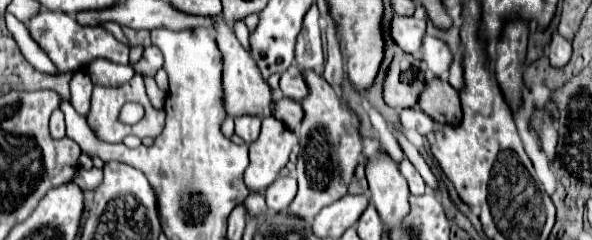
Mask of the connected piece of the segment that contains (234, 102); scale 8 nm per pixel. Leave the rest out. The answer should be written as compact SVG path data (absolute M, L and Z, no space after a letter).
M222 19L218 21L218 25L214 29L214 37L218 41L218 47L220 47L222 59L224 59L224 71L222 71L222 75L224 75L224 107L228 111L228 115L230 117L236 117L236 115L270 117L272 105L274 105L274 91L268 85L268 81L264 81L264 77L260 75L260 69L256 67L256 61L252 59L252 55L240 45L234 31Z

